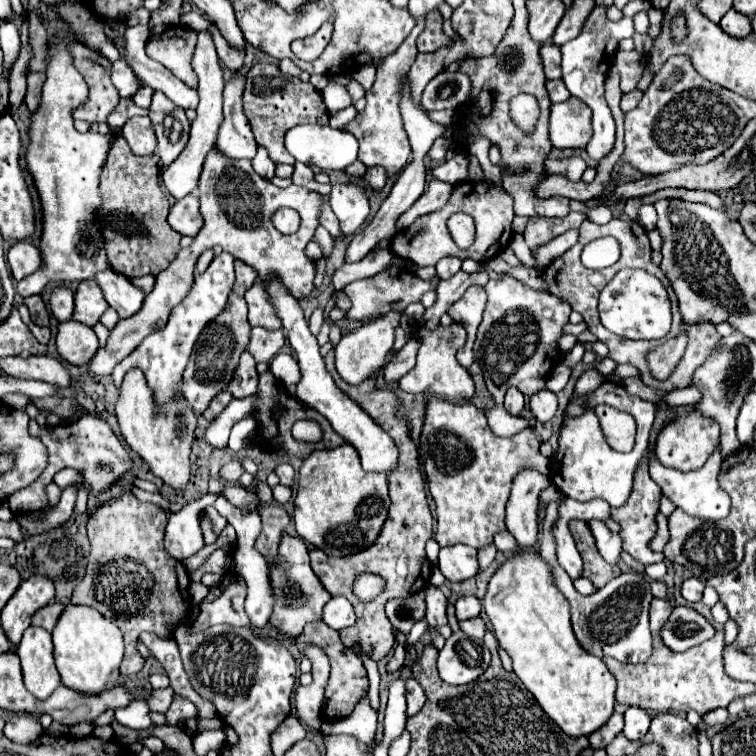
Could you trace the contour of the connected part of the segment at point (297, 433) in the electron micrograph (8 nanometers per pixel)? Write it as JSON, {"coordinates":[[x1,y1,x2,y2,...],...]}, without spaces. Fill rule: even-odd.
{"coordinates":[[298,420,292,426,292,438,305,442,317,442,322,438,322,430,312,420]]}

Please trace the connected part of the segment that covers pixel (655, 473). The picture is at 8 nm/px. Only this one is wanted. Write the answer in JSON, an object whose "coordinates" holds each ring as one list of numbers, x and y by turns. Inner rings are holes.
{"coordinates":[[722,446,708,458,708,462,700,470,692,470,692,472,680,472,680,470,666,468,654,458,654,454,650,456,650,476,662,488,662,492,674,502,674,506,682,508,690,516,706,518,706,520,720,520,728,516,730,512,730,496,718,484,720,466,722,466]]}

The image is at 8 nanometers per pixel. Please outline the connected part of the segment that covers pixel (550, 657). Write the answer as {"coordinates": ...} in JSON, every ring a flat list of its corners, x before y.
{"coordinates":[[524,470,516,476,512,484,512,492,506,504,506,530,514,536,518,550,514,556,510,556,490,578,484,596,484,610,492,622,494,634,498,638,500,648,504,648,514,664,514,674,520,678,520,682,532,692,532,696,538,700,542,710,564,730,568,736,590,736,600,726,608,722,608,718,614,712,614,692,616,692,616,678,608,668,602,664,600,658,584,652,580,648,572,626,570,626,570,608,568,600,560,590,556,590,556,584,552,580,552,570,536,550,538,542,538,494,540,490,550,486,550,478,536,472,536,470]]}

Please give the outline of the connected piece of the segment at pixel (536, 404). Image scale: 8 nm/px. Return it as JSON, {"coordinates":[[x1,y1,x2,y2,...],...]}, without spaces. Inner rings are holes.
{"coordinates":[[540,390,530,396,530,410,538,422,548,422,556,414,558,400,556,394,550,390]]}

